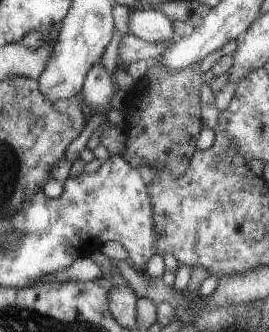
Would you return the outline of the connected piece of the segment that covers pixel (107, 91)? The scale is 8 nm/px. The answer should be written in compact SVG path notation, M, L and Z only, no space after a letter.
M100 62L90 70L85 80L82 97L98 114L108 114L112 110L110 102L116 92L117 82L110 78Z

